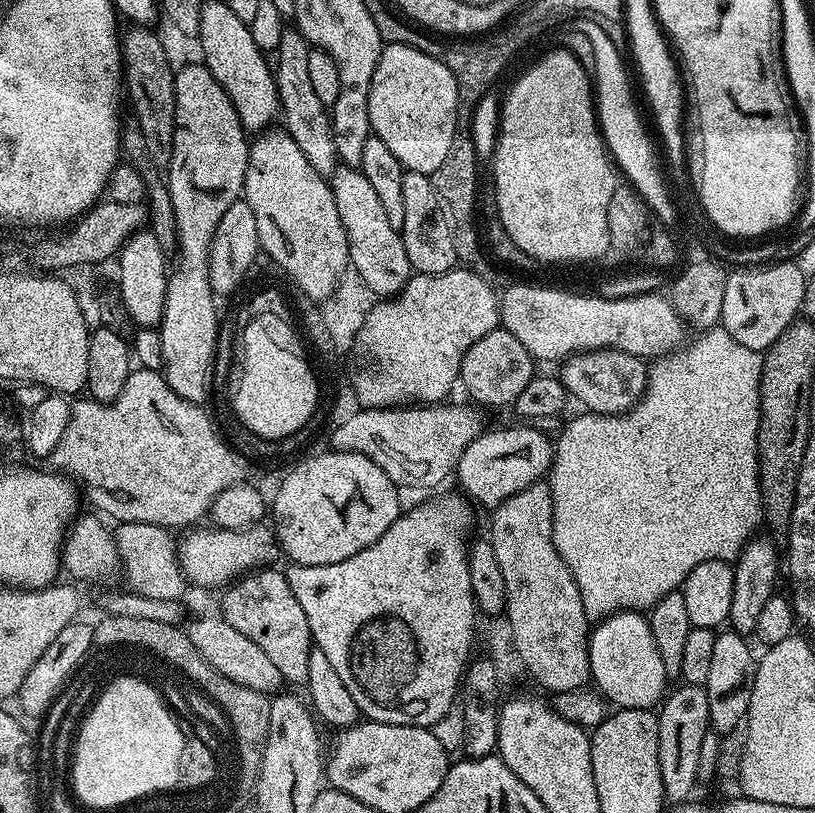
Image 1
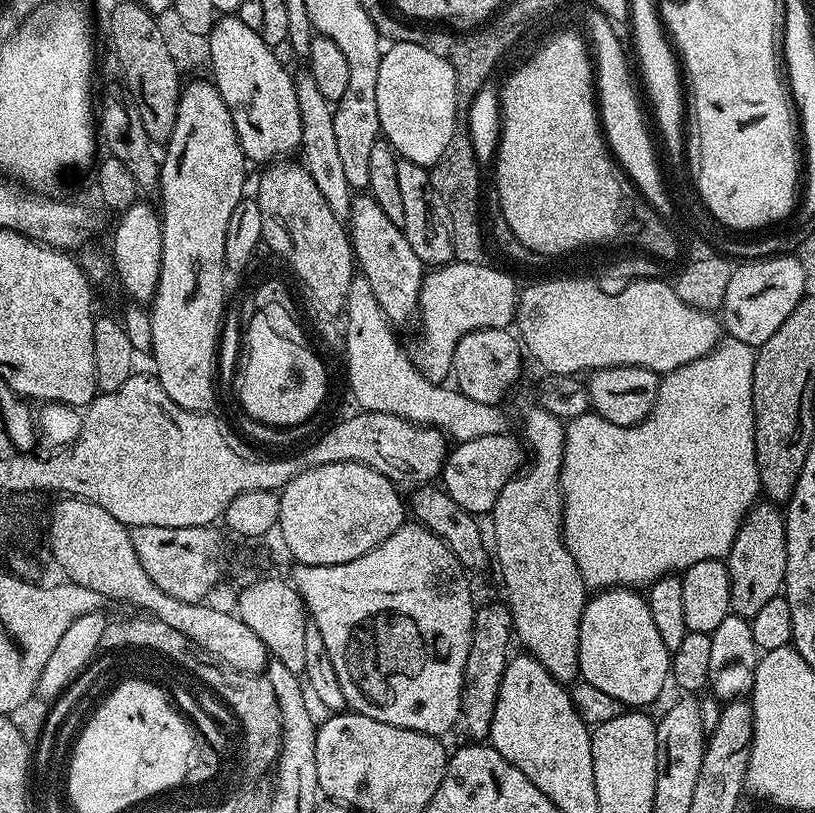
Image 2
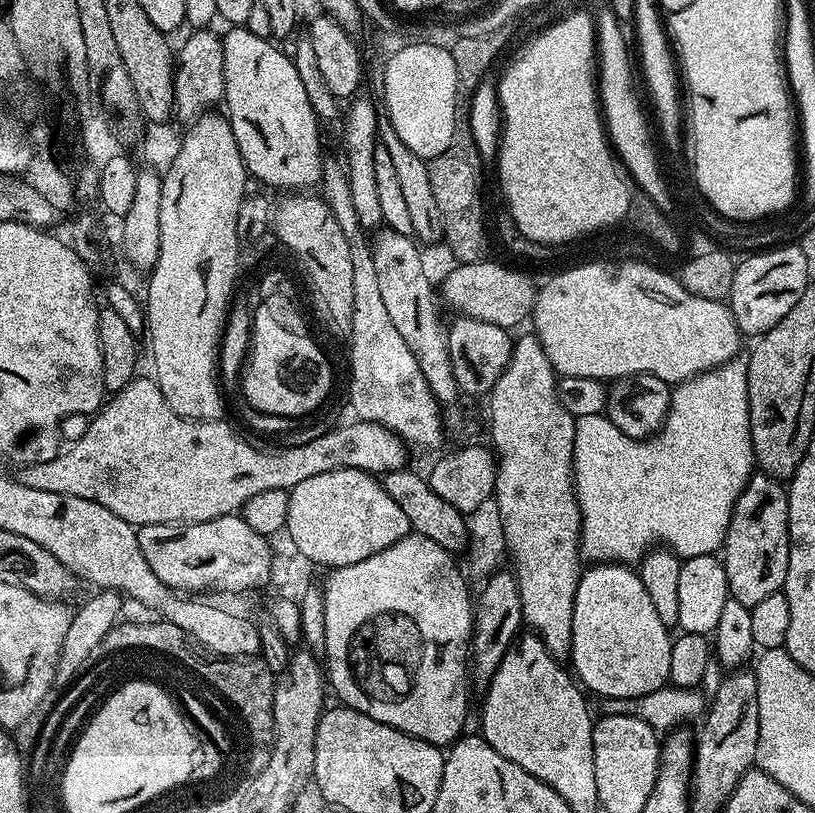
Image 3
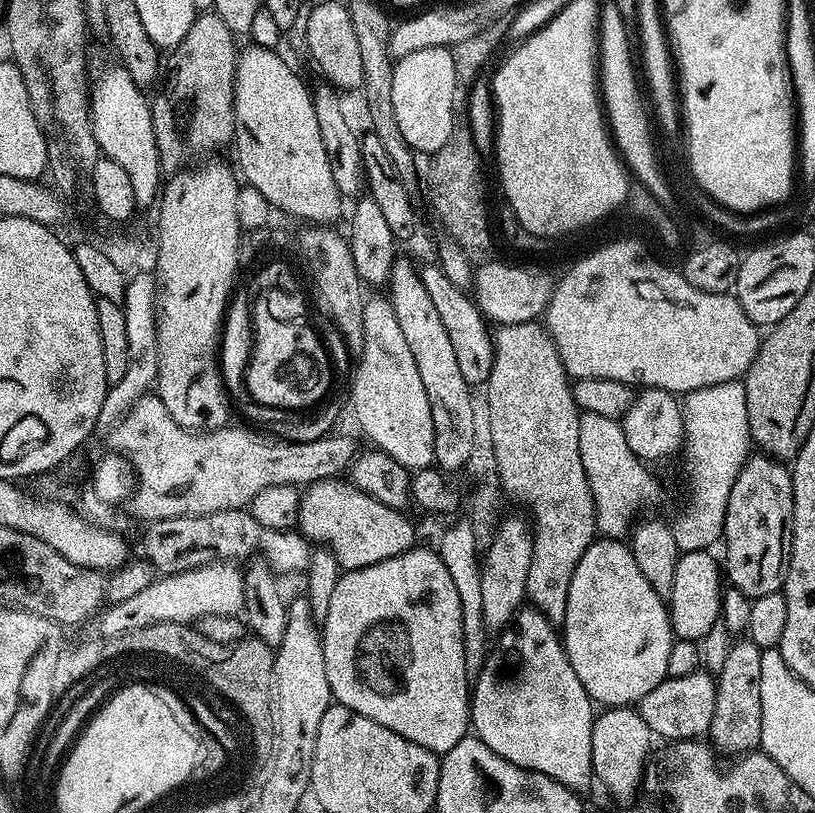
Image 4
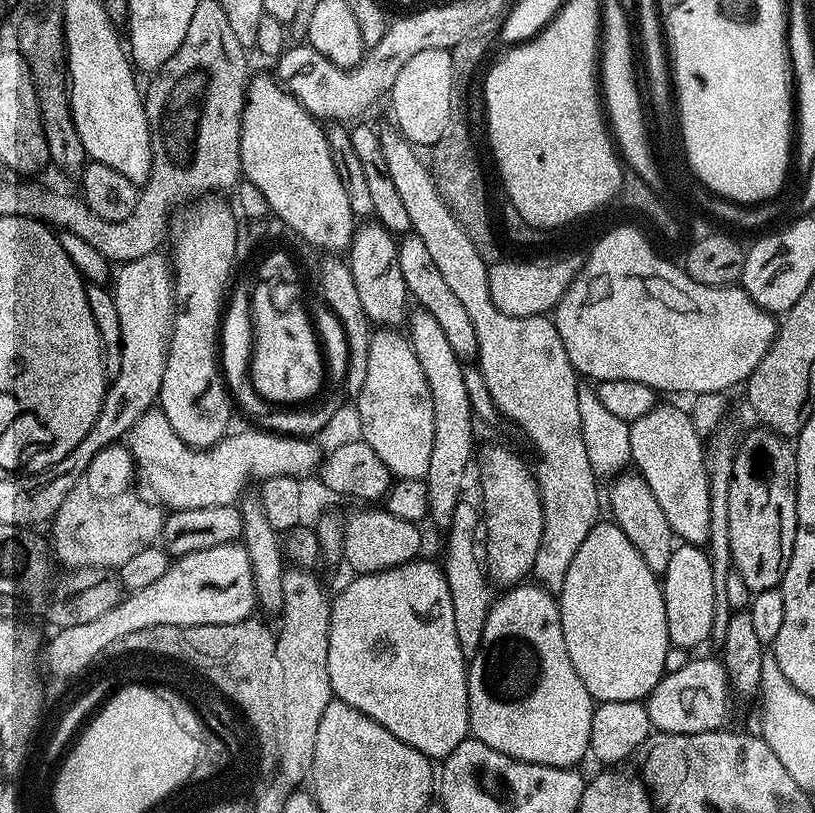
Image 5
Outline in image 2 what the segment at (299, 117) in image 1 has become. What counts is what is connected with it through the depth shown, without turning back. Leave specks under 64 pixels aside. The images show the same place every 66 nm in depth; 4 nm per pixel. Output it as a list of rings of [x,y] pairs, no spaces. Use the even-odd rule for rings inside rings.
[[[306,70],[295,73],[296,97],[300,103],[300,113],[302,114],[302,163],[310,178],[314,178],[314,186],[318,186],[318,191],[322,193],[322,198],[326,198],[326,206],[334,210],[334,218],[347,221],[352,209],[352,198],[354,190],[350,182],[346,182],[342,162],[338,159],[338,145],[334,134],[334,118],[332,117],[333,105],[318,91],[318,85],[314,83],[314,78]]]

